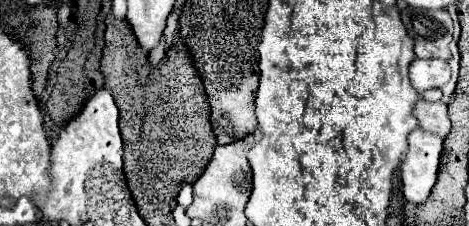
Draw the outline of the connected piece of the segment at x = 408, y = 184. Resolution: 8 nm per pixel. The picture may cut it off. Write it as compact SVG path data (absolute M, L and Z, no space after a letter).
M416 128L408 136L408 154L400 166L402 190L408 202L422 204L428 200L430 190L436 184L440 166L442 138Z

